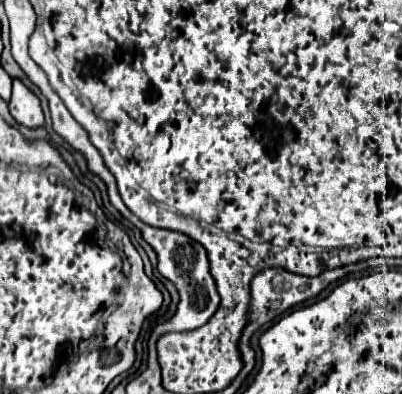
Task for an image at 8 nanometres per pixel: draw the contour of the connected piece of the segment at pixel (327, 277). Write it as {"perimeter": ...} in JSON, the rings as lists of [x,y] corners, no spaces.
{"perimeter":[[[378,257],[361,261],[354,264],[348,264],[348,266],[340,266],[340,268],[332,268],[332,270],[326,270],[322,272],[320,276],[314,276],[314,278],[308,278],[308,276],[298,276],[298,274],[292,274],[292,272],[286,272],[284,268],[266,268],[262,272],[258,272],[252,282],[250,282],[250,320],[248,320],[248,326],[244,326],[244,334],[240,336],[240,356],[244,356],[244,368],[248,368],[248,374],[250,370],[254,368],[254,350],[250,348],[250,336],[264,324],[264,322],[270,322],[272,318],[276,318],[278,314],[286,312],[288,308],[308,300],[308,298],[314,298],[318,296],[328,284],[332,284],[334,280],[338,278],[344,278],[352,272],[360,272],[360,270],[366,270],[370,267],[376,267],[378,265],[386,265],[386,258]]]}

